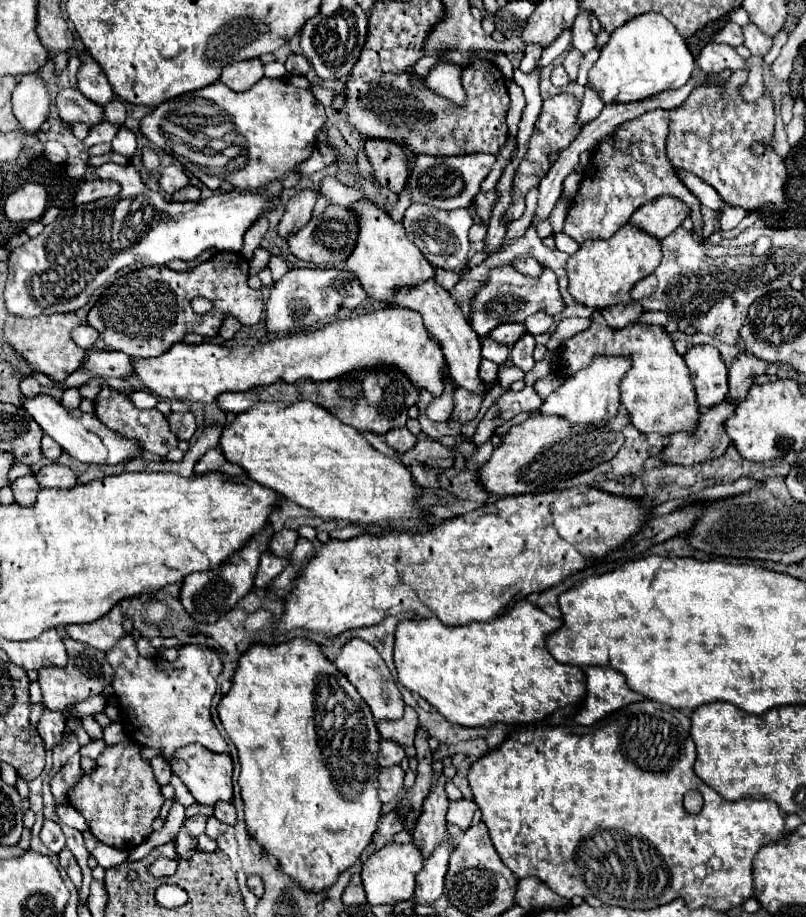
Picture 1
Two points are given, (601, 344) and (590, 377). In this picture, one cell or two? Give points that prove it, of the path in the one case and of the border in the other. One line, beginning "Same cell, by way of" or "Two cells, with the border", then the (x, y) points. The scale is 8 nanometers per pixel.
Two cells, with the border (564, 379), (569, 379), (571, 376), (577, 375), (577, 372), (590, 367), (597, 356), (626, 358)

